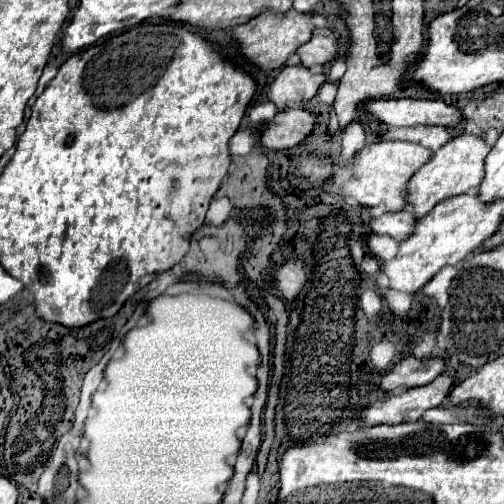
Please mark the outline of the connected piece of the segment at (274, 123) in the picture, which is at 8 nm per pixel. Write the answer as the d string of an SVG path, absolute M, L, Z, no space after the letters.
M296 107L280 111L264 129L262 133L262 145L274 151L284 151L300 145L316 125L316 115L312 115L308 109Z

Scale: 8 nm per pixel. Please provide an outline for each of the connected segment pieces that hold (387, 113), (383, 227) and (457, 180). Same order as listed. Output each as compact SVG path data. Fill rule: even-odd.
M376 99L364 107L376 119L392 127L414 127L414 125L444 125L458 127L464 115L446 105L442 99L416 101L416 99Z
M410 211L382 213L380 217L372 219L372 229L374 229L374 233L390 235L390 237L394 237L398 241L404 241L414 233L416 217Z
M462 133L456 139L448 141L444 147L440 147L432 155L430 163L426 163L426 167L422 167L422 171L418 171L418 175L414 175L414 179L410 179L408 183L408 203L414 207L414 215L420 219L446 197L476 191L482 183L484 159L490 149L492 147L486 143L482 135L470 135L470 133Z

